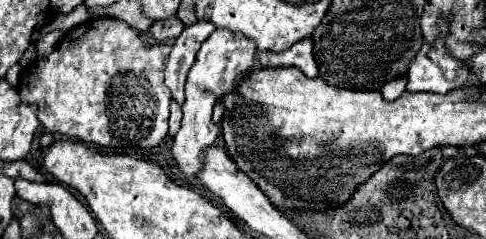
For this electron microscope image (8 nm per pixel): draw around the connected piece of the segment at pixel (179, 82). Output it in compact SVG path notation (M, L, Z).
M199 19L195 25L189 25L183 29L183 33L177 37L167 67L165 67L165 85L171 89L173 99L177 101L177 105L183 105L185 101L185 81L187 81L187 73L193 65L193 57L197 55L201 43L211 35L211 31L216 29L211 21L207 19Z

